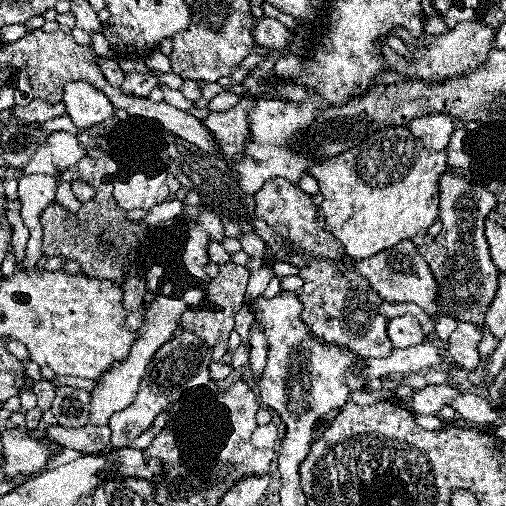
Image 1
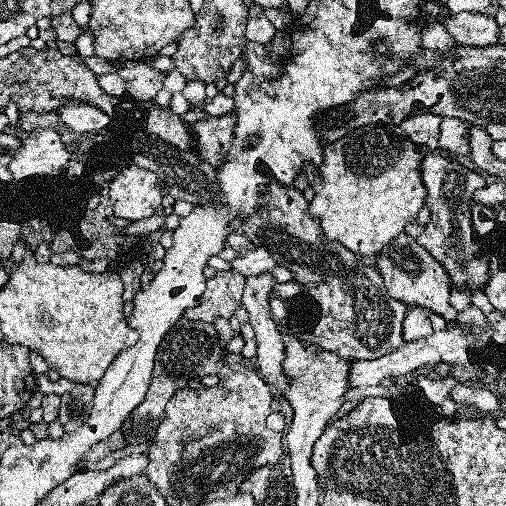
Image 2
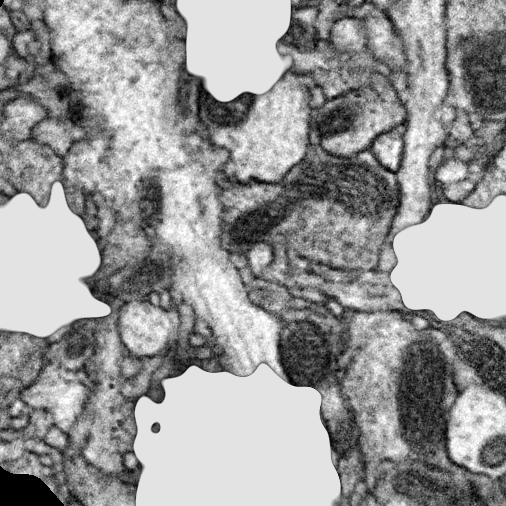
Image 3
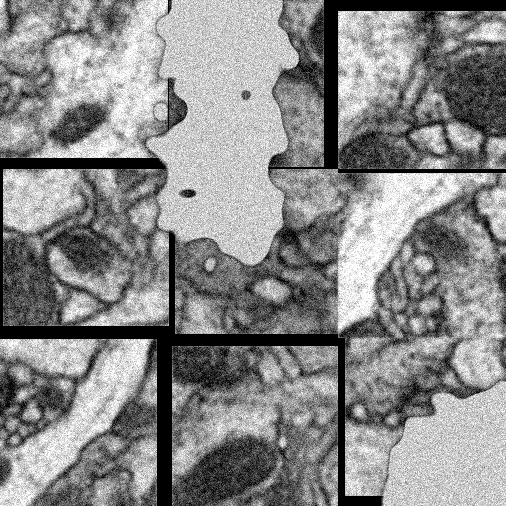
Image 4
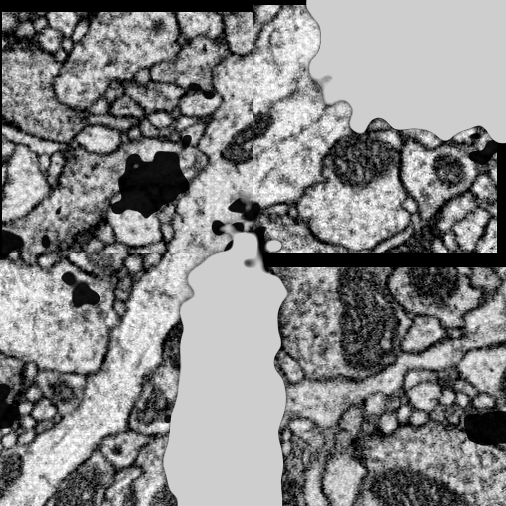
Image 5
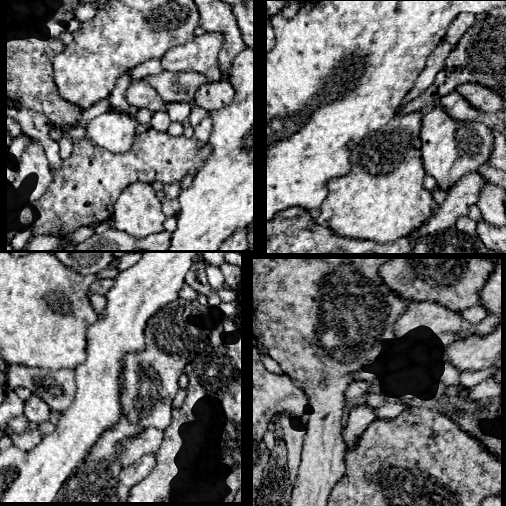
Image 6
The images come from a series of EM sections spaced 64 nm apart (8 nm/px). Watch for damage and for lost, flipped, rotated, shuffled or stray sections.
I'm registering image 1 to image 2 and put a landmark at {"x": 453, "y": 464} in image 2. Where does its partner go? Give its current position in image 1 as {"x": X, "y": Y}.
{"x": 440, "y": 470}

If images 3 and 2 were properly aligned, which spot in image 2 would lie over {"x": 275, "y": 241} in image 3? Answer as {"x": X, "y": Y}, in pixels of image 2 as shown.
{"x": 281, "y": 270}

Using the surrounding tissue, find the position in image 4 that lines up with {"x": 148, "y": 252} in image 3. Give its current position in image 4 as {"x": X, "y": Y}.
{"x": 31, "y": 151}

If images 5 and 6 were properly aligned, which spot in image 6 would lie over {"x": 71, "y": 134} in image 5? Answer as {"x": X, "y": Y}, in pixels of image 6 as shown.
{"x": 80, "y": 122}

